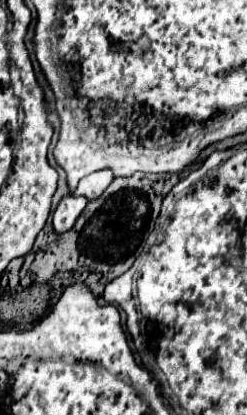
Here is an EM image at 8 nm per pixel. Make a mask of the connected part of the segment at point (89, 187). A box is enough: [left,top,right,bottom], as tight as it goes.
[74,171,114,201]

